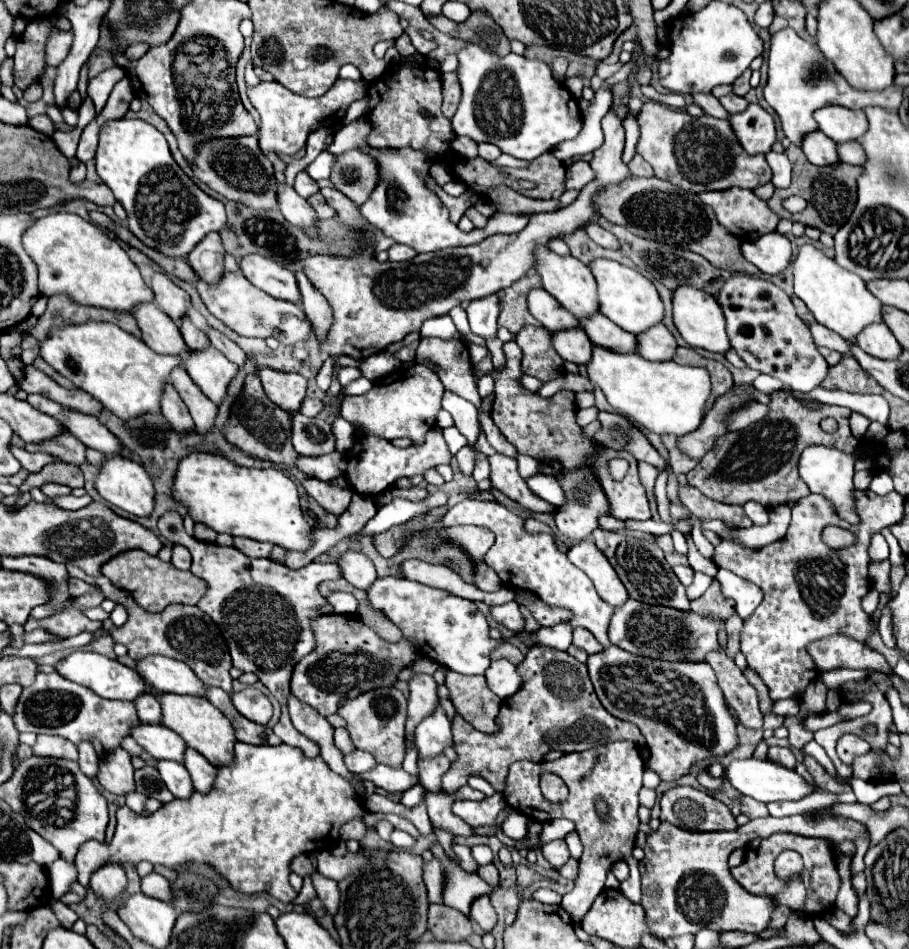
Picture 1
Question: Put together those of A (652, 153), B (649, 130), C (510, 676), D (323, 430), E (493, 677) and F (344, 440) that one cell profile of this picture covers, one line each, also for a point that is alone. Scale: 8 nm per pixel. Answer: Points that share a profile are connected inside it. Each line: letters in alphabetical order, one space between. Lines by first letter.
A B
C E
D
F

